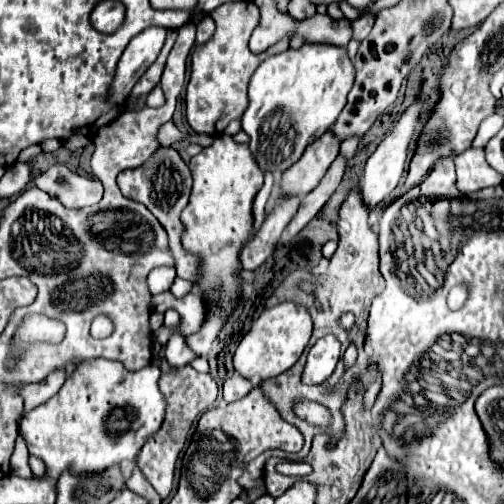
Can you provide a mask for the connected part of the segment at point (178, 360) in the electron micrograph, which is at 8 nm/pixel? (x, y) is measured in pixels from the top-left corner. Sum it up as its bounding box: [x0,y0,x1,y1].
[165,332,199,366]

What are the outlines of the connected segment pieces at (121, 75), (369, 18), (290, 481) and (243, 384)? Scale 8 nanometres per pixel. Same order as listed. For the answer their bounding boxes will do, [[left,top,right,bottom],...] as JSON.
[[111,26,167,102],[351,14,375,40],[265,458,297,498],[223,372,253,402]]

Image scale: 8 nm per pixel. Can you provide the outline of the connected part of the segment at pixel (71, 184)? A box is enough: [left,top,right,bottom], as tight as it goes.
[35,164,103,208]

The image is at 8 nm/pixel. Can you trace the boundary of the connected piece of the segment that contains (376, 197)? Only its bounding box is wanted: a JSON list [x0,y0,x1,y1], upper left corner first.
[359,102,423,208]

